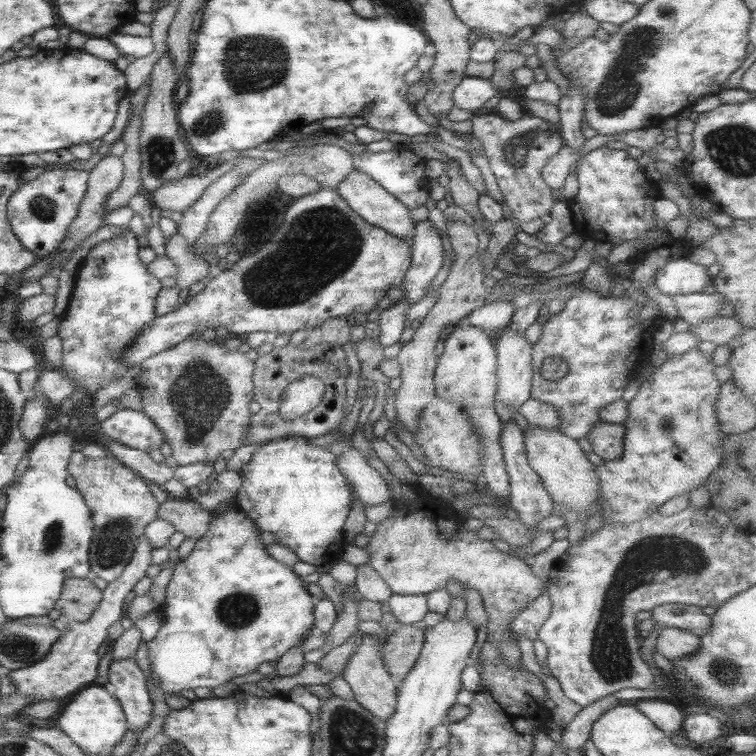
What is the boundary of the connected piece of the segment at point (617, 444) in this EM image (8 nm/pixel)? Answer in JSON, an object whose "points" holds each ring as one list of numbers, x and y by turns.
{"points":[[598,422,588,433,588,442,594,453,604,461,620,459,623,455,625,428,620,424]]}

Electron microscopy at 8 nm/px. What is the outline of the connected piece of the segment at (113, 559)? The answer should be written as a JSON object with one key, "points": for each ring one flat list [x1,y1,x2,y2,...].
{"points":[[75,451,68,459,67,471,76,480,75,488,84,497,94,522,88,549,91,576,112,582,128,564,146,525,157,520,161,505,150,491,148,481,111,456,90,460]]}

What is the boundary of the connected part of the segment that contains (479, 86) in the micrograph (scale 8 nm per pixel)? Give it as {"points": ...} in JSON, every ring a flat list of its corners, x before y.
{"points":[[464,77,453,90,453,106,462,110,476,111,496,94,496,87,491,80]]}

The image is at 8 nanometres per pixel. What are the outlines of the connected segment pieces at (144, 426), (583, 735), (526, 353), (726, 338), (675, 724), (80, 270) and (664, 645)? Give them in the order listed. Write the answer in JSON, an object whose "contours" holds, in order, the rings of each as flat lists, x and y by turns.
{"contours":[[[129,411,116,412,113,419,100,422,100,430,108,440,140,452,150,453,152,450,160,450,164,441,164,435,162,431,156,427,156,424,152,422,147,415,142,413,135,413]],[[606,695,599,701,583,707,571,722,563,727,563,735,558,742,561,752,580,751,591,740,593,722,596,722,597,718,618,704,626,704,626,702,620,702,620,699,614,695]],[[509,324,496,344,498,388,495,400,518,411,531,399,532,347,523,334,509,330]],[[717,316,690,329,700,340,708,340,714,344,727,345,733,338,745,331,745,326,734,317]],[[650,700,650,702,639,702,635,706,669,737,680,734,683,730,686,713,673,703]],[[130,231,124,236,95,244,76,270,69,303,61,316,57,335,63,344,64,372,74,381,79,390,84,390,93,396,102,389,102,386,124,375,128,369,118,362,121,354,133,344,142,329,157,317,156,297,162,286,160,280,154,278,148,272,147,265,139,259,139,250,140,244,137,237]],[[661,628,656,640,656,652,671,663,698,653,698,646,701,646,699,636,679,628]]]}

